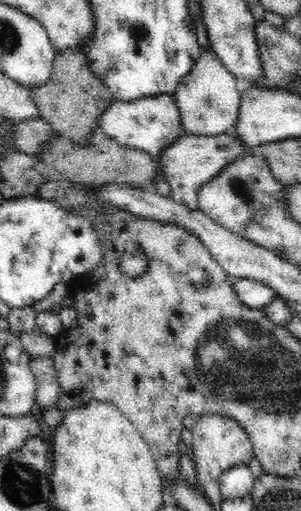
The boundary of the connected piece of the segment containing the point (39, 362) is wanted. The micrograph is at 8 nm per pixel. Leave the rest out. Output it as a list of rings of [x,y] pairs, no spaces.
[[[31,357],[29,359],[29,368],[34,374],[37,385],[35,403],[42,410],[54,407],[59,400],[60,386],[52,358]]]

